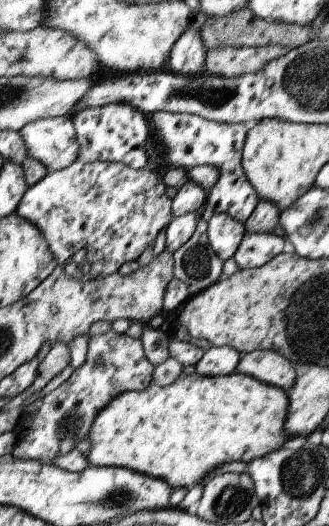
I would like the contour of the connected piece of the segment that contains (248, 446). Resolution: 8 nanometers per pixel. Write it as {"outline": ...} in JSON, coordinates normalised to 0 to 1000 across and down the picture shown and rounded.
{"outline":[[[723,707],[647,717],[590,709],[541,719],[517,734],[456,728],[429,743],[365,749],[292,787],[264,833],[274,856],[258,867],[277,886],[392,890],[462,909],[489,909],[517,928],[581,930],[669,884],[699,878],[760,882],[775,871],[851,856],[881,837],[863,817],[875,766],[875,745],[857,738]]]}

